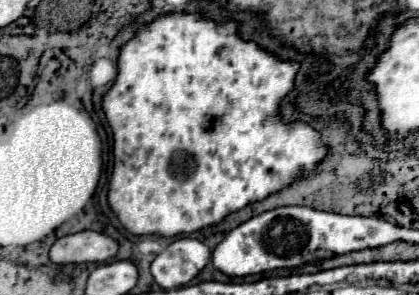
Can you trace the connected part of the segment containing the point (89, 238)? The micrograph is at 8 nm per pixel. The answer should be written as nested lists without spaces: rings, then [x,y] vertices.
[[[84,230],[58,238],[50,248],[50,260],[54,264],[84,264],[84,262],[108,262],[118,252],[118,242],[102,232]]]

